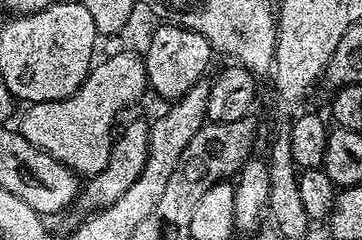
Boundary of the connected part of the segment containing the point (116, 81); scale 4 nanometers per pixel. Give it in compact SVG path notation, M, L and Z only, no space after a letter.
M120 51L117 55L112 55L109 59L104 59L95 64L89 71L86 81L77 89L73 95L58 101L42 101L33 103L27 108L28 111L20 119L18 130L26 141L38 145L46 153L50 153L62 165L66 165L71 171L75 171L77 176L91 177L99 173L106 166L108 158L112 152L112 140L114 138L114 128L117 126L116 114L123 107L128 107L143 91L148 87L148 78L144 68L144 60L139 54L132 51Z

